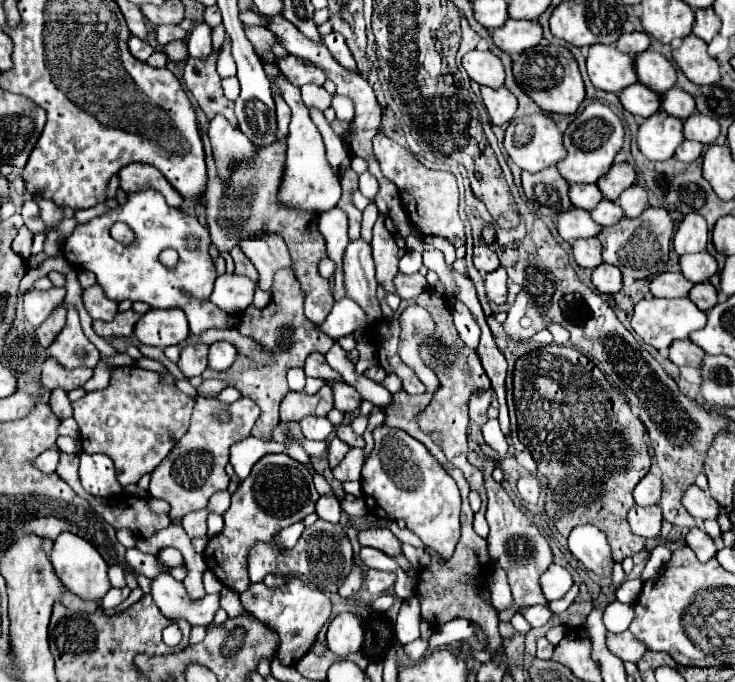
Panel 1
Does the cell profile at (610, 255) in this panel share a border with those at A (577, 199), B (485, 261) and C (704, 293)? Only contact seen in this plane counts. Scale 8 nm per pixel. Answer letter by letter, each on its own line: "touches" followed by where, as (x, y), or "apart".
A: apart
B: apart
C: apart

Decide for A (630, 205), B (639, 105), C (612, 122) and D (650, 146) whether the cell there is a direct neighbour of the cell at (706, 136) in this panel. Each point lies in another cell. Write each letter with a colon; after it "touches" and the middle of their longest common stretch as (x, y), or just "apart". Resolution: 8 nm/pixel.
A: apart
B: apart
C: apart
D: touches (682, 130)

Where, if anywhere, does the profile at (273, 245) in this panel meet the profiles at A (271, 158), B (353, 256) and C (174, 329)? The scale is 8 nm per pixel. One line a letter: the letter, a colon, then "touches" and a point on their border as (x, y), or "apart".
A: touches (272, 232)
B: apart
C: apart

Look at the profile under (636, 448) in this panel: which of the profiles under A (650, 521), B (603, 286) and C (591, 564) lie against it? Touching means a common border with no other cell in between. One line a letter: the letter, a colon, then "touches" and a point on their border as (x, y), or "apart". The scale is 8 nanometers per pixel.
A: touches (629, 523)
B: apart
C: touches (601, 530)

